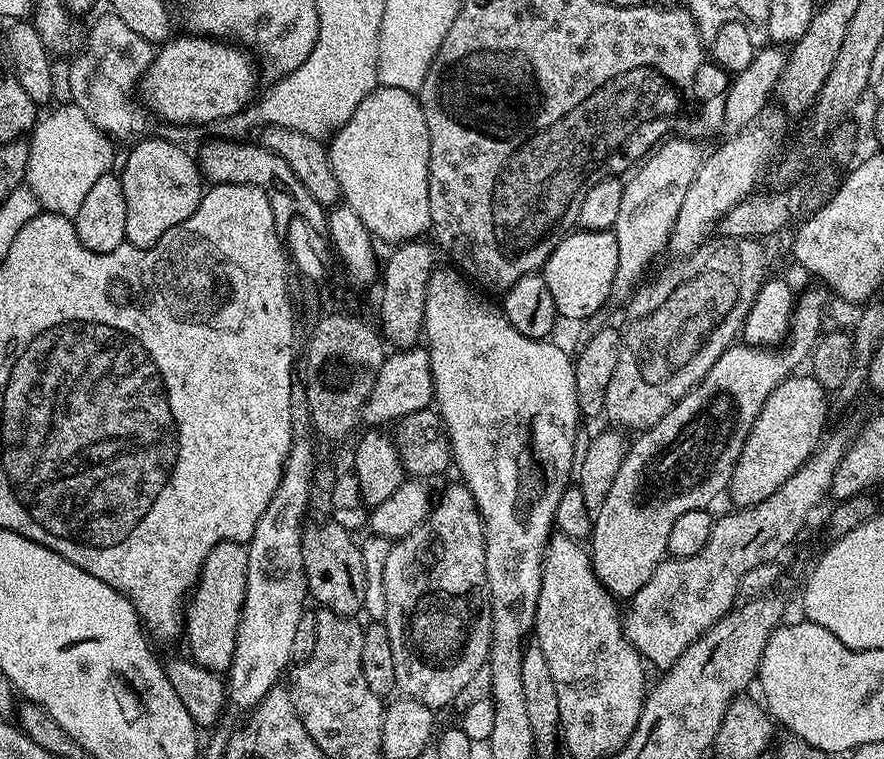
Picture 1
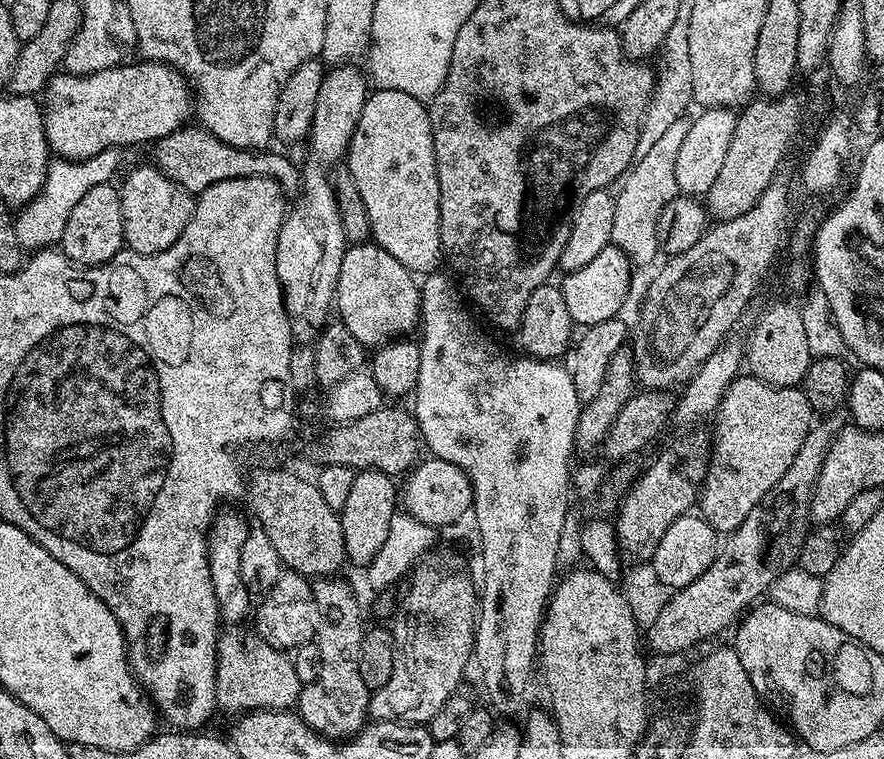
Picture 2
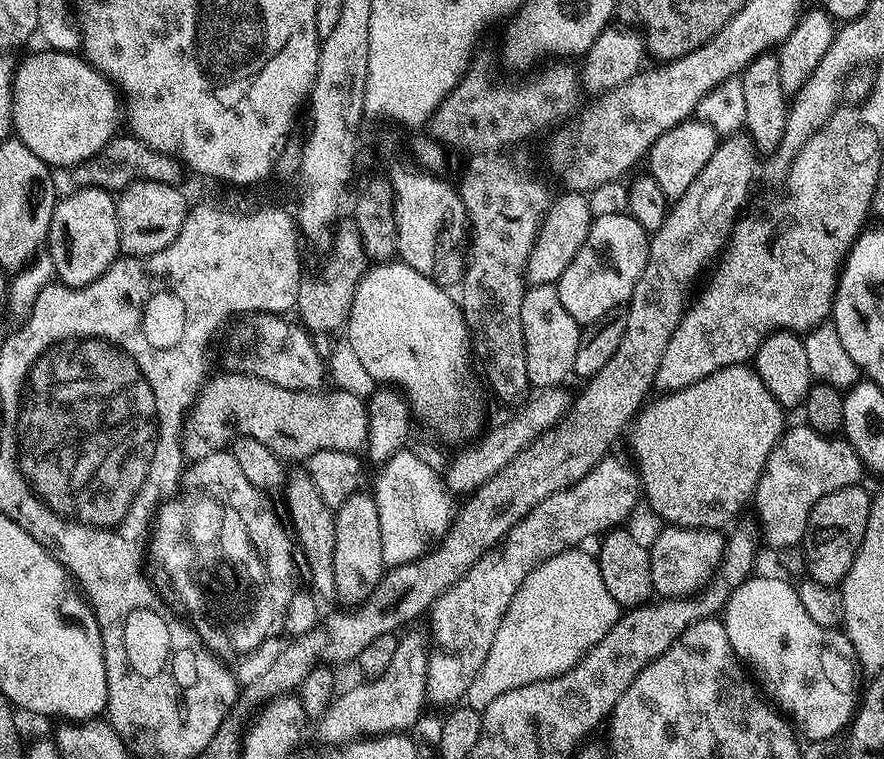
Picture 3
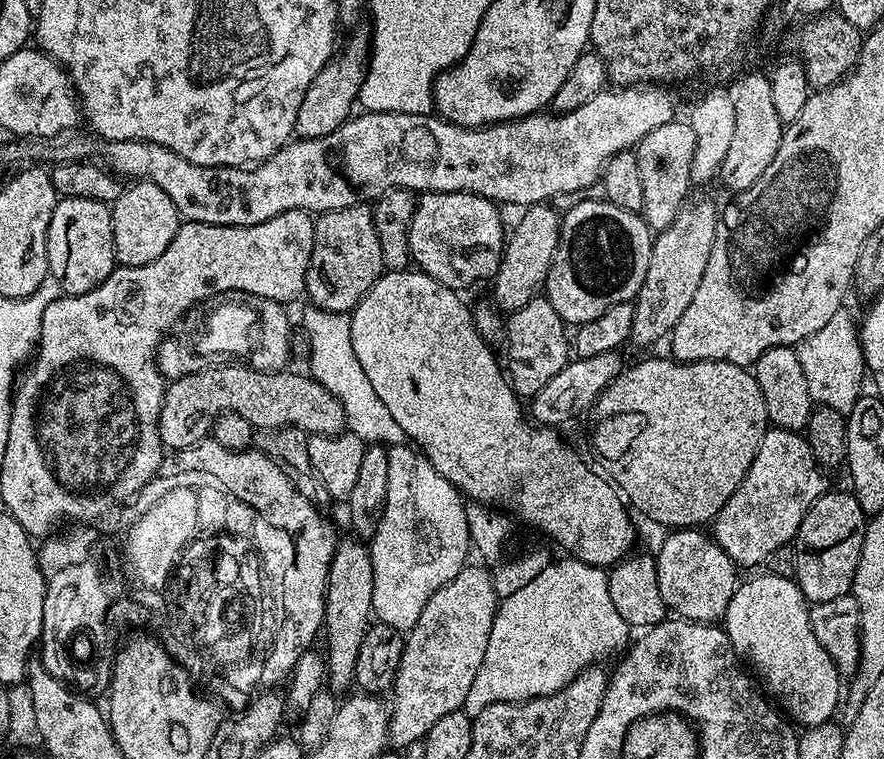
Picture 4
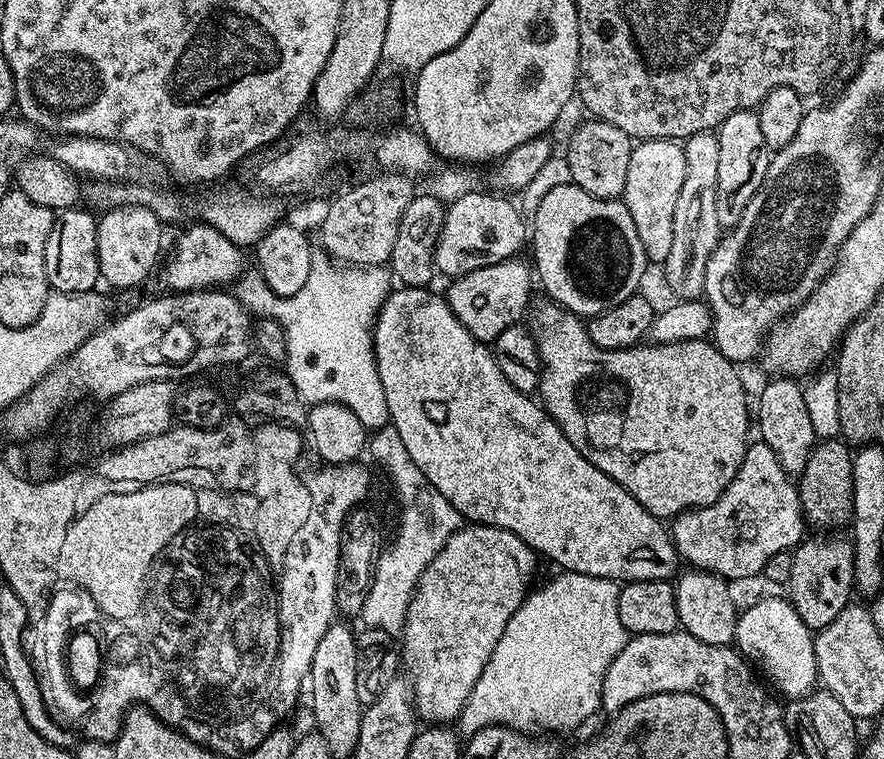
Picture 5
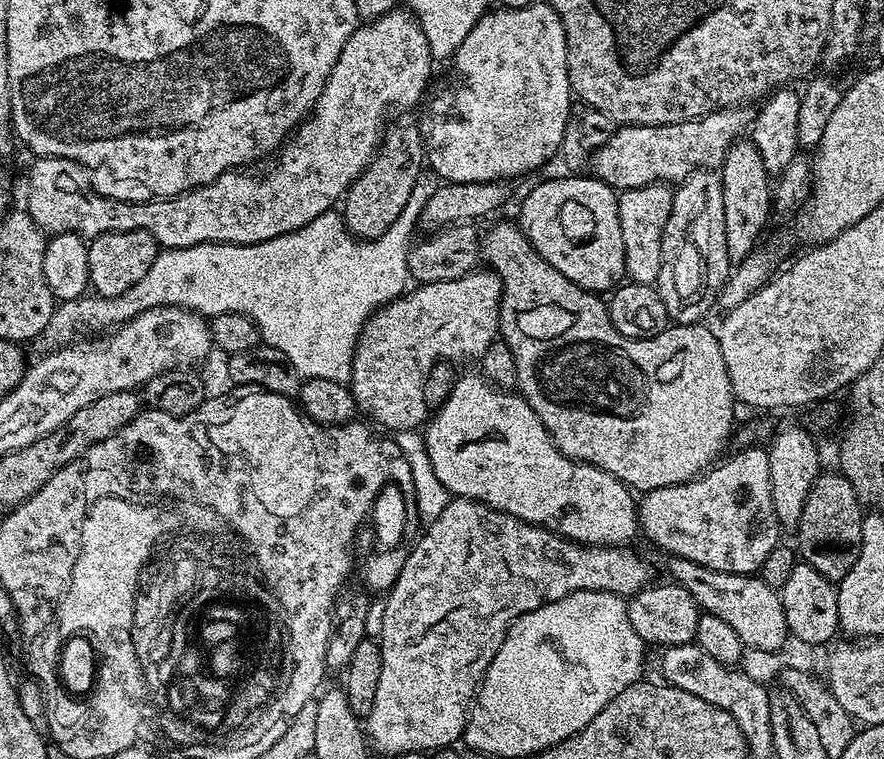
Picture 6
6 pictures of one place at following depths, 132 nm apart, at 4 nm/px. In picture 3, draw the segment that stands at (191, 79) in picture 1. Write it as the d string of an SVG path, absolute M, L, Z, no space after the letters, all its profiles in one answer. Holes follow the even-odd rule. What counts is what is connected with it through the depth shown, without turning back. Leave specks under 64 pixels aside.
M43 50L21 59L16 68L15 84L12 87L12 127L15 139L20 140L42 162L53 169L71 170L86 162L106 142L118 134L116 128L122 124L122 96L117 85L93 68L83 55L70 52Z

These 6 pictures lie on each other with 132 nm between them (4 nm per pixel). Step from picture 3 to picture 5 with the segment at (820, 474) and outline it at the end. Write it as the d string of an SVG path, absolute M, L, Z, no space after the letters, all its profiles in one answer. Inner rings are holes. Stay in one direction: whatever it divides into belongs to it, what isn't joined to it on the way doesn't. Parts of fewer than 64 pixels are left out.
M762 442L749 443L742 458L742 466L738 466L738 474L734 474L730 486L722 490L713 504L680 512L670 524L672 543L676 545L681 561L687 562L691 567L712 572L715 576L722 576L729 582L748 580L751 576L759 577L772 555L795 549L805 535L804 528L806 529L806 521L804 511L800 509L797 481L785 470L782 462L778 462L774 450L770 450L770 446Z

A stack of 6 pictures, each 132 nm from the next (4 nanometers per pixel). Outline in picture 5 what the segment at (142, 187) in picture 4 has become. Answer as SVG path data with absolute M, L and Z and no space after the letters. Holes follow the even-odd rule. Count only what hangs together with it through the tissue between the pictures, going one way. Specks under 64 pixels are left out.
M141 204L111 208L97 219L96 229L100 279L105 285L108 283L112 288L136 288L155 270L156 263L157 268L161 263L160 247L164 244L165 229L154 210Z

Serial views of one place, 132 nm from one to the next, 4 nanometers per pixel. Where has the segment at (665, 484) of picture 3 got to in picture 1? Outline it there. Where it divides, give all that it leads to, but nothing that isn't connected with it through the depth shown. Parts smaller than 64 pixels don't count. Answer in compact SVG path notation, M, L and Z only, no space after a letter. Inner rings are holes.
M811 374L800 375L786 377L766 398L732 471L733 505L747 506L770 498L820 447L829 427L830 396Z

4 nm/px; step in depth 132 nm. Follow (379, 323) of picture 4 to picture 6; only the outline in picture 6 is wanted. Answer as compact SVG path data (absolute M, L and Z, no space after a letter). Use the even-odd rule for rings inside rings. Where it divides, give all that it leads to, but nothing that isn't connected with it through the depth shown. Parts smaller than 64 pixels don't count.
M475 375L464 376L453 386L444 405L433 411L423 429L424 446L430 454L430 466L438 474L438 482L453 497L477 500L527 524L539 524L547 532L574 544L605 548L631 545L631 540L638 536L638 500L628 485L606 474L606 470L563 456L523 396L501 390L489 384L483 375ZM677 556L671 557L667 562L669 563L668 572L672 575L669 577L686 590L690 590L690 594L696 599L696 605L707 615L717 616L722 618L722 622L727 622L734 630L734 634L738 634L745 649L752 651L753 648L756 652L776 652L783 646L784 639L789 639L790 633L786 626L786 614L782 610L780 593L777 589L766 586L766 582L761 580L759 575L743 576L733 572L710 570L706 566L698 566L698 562L690 562L686 558Z

